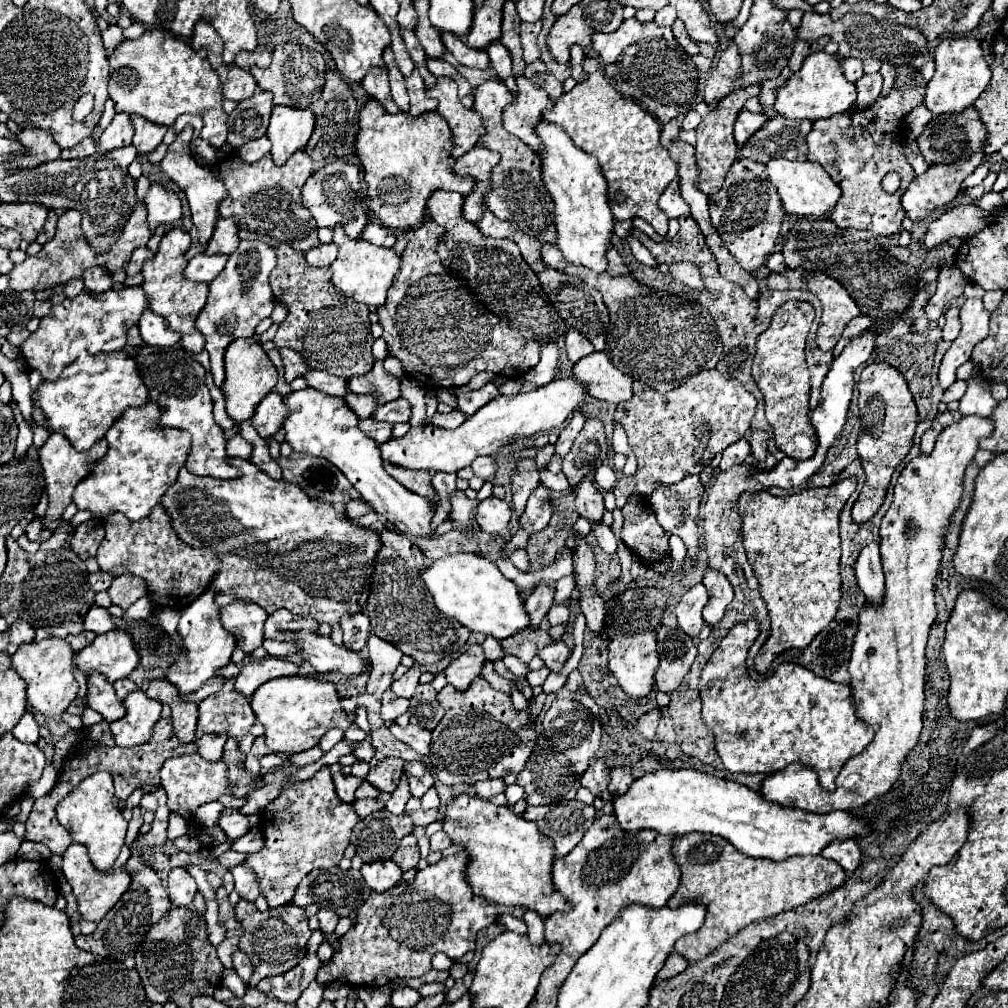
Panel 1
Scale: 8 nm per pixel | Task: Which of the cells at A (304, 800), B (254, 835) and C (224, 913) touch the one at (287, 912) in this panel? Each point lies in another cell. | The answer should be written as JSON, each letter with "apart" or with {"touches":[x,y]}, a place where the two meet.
{"A":{"touches":[280,906]},"B":"apart","C":{"touches":[236,918]}}

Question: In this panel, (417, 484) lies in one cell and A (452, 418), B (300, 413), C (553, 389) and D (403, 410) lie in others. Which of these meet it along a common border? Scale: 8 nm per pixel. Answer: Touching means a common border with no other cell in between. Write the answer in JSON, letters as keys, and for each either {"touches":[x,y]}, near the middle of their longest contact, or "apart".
{"A":"apart","B":{"touches":[401,483]},"C":{"touches":[405,466]},"D":"apart"}

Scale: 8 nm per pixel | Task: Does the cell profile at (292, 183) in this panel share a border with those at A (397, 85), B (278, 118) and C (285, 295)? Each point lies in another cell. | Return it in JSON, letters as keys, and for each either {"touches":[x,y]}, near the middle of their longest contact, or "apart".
{"A":"apart","B":{"touches":[285,161]},"C":{"touches":[290,246]}}

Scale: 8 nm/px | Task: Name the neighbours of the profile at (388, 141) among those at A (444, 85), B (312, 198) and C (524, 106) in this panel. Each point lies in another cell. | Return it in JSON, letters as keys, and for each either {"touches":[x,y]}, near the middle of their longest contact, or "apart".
{"A":{"touches":[450,132]},"B":{"touches":[363,188]},"C":"apart"}

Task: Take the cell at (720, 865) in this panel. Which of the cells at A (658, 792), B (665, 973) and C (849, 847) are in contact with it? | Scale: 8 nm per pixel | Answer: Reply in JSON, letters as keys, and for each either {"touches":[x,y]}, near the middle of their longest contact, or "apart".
{"A":{"touches":[741,851]},"B":{"touches":[681,956]},"C":{"touches":[835,862]}}

